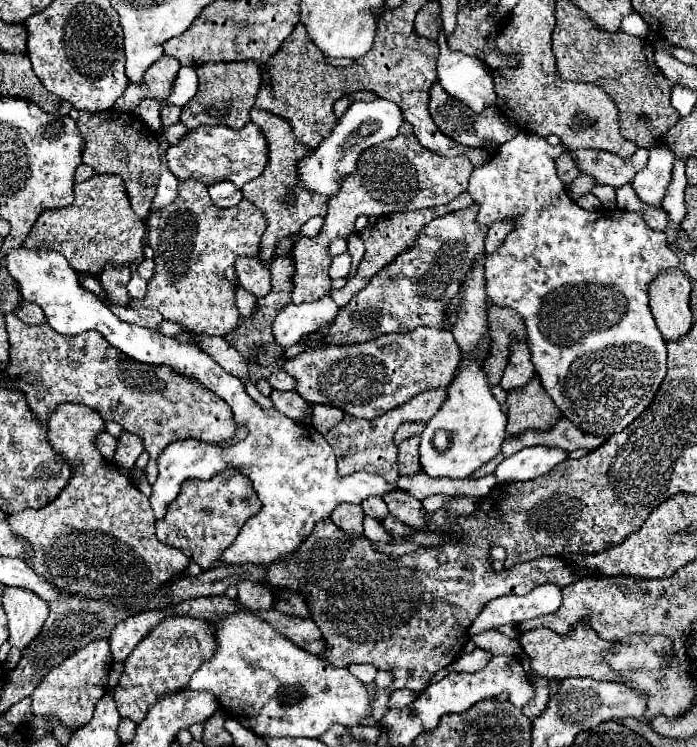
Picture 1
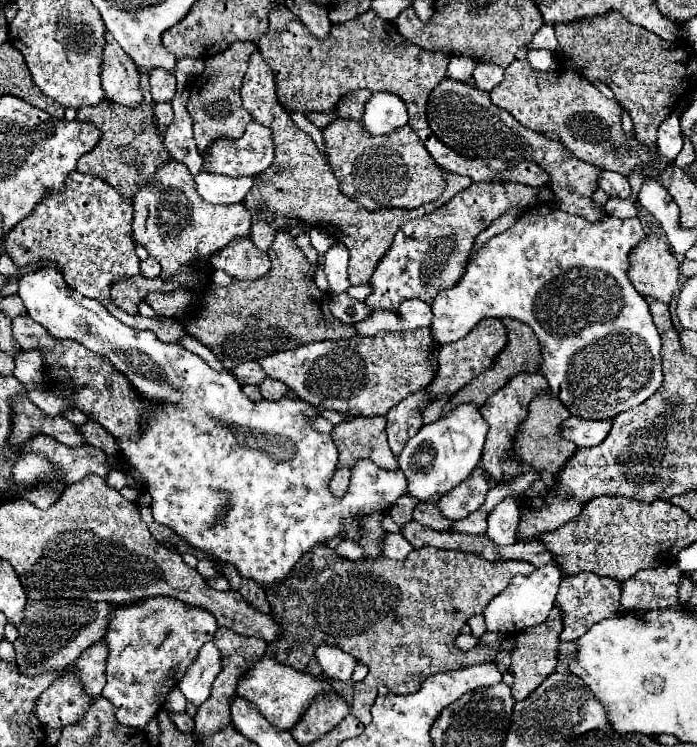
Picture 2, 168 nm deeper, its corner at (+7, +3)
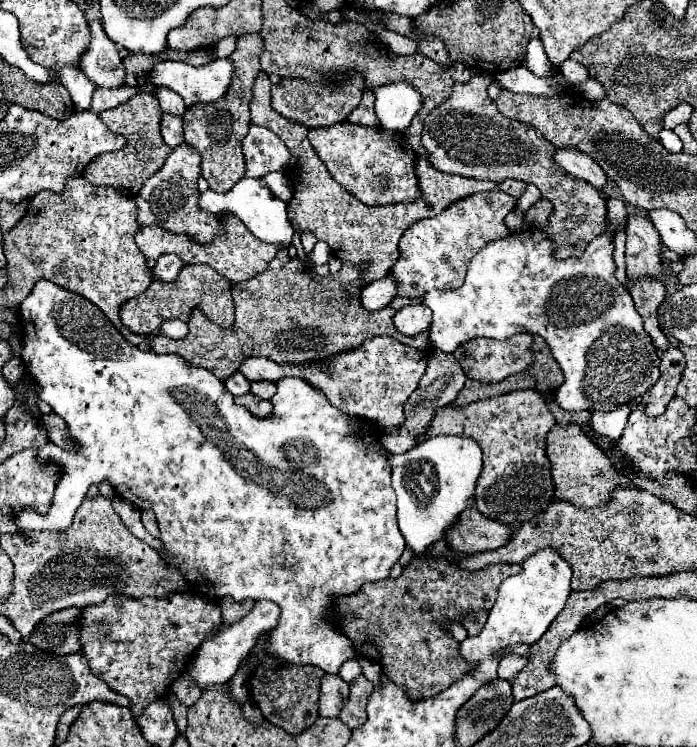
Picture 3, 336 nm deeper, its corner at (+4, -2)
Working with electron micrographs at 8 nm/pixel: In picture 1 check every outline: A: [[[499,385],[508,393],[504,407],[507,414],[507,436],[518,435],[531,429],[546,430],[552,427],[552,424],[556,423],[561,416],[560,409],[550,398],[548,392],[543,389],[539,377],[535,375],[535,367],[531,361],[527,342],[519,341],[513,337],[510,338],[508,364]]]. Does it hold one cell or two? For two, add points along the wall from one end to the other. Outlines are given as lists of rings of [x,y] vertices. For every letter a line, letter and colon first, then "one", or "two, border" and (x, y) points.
A: two, border (534, 373), (521, 386), (515, 386), (507, 390)

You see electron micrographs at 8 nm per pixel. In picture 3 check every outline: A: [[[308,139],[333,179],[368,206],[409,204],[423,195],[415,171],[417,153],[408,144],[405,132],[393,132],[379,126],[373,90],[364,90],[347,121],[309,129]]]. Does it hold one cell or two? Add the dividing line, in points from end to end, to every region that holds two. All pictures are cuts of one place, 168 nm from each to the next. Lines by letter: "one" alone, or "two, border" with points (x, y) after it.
A: two, border (346, 121), (364, 126), (378, 126)

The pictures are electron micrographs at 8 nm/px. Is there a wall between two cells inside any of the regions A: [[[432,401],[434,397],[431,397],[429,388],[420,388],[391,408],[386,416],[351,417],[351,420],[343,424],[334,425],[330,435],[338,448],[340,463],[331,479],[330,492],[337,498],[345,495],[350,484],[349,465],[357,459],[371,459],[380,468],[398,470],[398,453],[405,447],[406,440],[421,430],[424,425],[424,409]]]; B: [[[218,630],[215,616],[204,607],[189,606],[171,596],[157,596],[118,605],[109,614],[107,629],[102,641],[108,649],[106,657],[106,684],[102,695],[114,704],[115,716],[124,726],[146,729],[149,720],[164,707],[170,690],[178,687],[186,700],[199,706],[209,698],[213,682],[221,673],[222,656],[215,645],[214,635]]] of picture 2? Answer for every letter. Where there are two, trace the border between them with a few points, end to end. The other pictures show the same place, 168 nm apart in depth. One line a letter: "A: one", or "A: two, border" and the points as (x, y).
A: two, border (385, 416), (387, 443), (396, 457)
B: two, border (213, 639), (209, 639), (199, 648), (196, 656), (176, 684), (177, 686)

